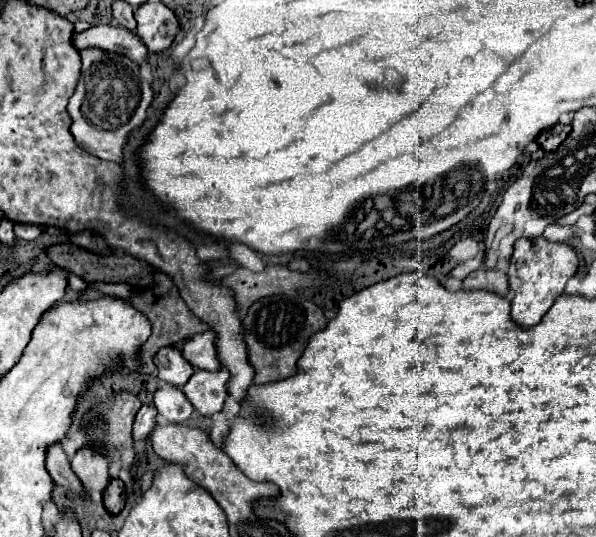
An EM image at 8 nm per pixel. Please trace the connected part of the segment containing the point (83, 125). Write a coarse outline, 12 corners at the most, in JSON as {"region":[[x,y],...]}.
{"region":[[80,50],[70,132],[120,162],[154,92],[128,56]]}

